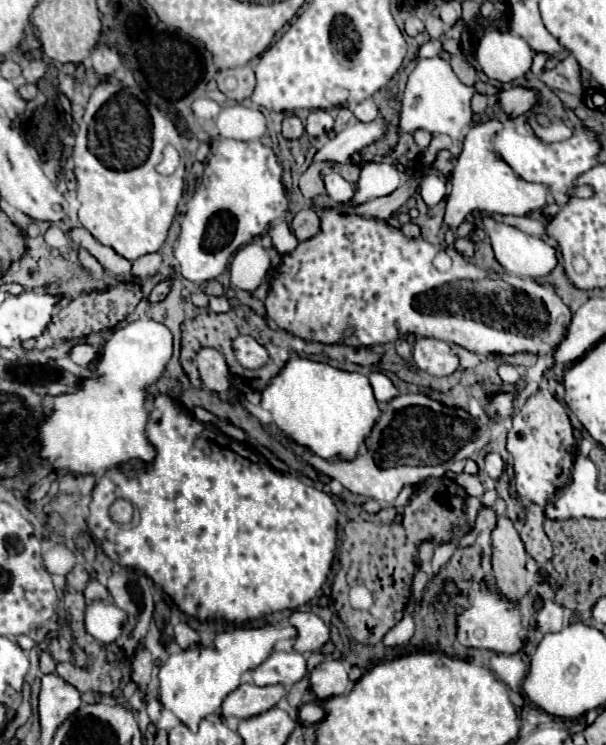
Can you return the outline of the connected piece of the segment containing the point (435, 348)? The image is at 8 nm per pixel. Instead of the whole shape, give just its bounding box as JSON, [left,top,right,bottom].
[412,338,458,376]

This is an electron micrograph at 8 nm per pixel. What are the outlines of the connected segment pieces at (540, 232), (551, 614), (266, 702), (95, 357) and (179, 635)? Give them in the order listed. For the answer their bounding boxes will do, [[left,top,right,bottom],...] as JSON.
[[496,216,546,236],[536,600,564,632],[222,684,286,718],[70,344,100,368],[174,622,200,648]]

